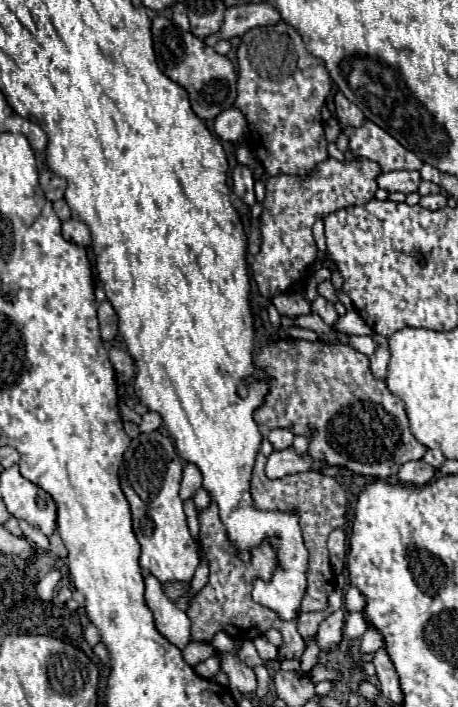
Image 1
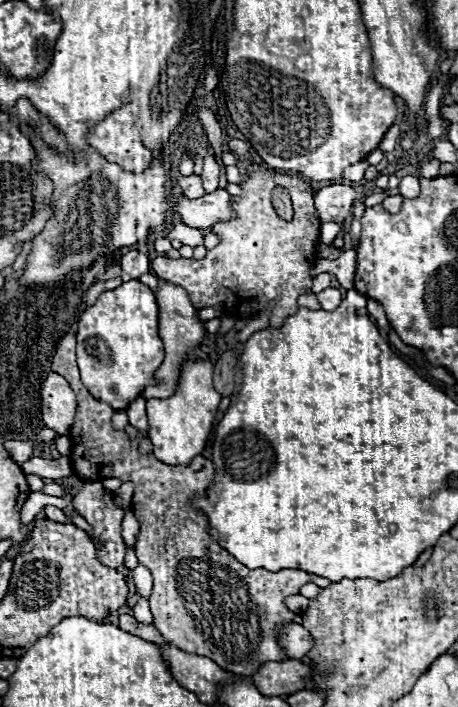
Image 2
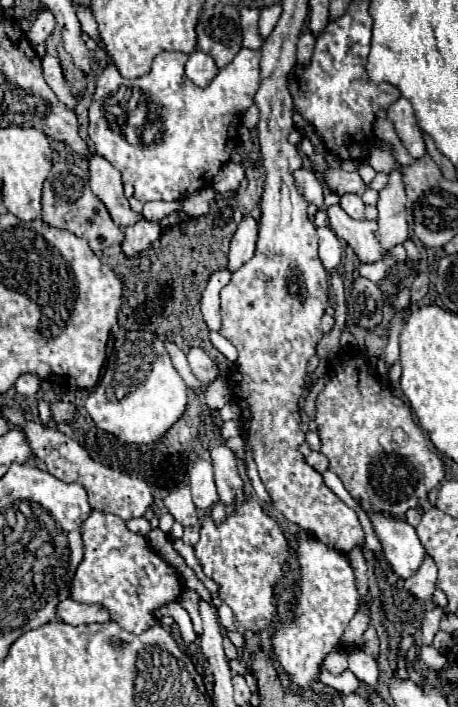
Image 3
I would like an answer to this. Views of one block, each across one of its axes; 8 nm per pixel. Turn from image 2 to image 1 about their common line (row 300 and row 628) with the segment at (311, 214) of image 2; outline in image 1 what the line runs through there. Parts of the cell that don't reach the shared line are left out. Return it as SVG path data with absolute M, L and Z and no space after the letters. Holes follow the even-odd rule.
M214 502L210 504L208 510L200 512L198 518L200 518L200 544L204 552L208 554L210 576L208 576L208 584L190 600L190 608L186 612L192 622L192 638L196 642L210 642L218 630L224 630L226 634L230 634L230 638L244 642L244 640L254 640L256 636L262 636L270 628L276 628L284 640L284 644L278 648L278 656L280 658L300 658L306 650L306 642L298 634L296 622L294 620L284 622L274 610L256 604L250 596L252 582L256 578L262 578L262 580L272 578L272 572L276 568L276 552L272 550L272 546L268 542L258 546L254 550L252 562L246 564L238 558L234 546L230 544L226 536L226 528L218 518L218 508Z

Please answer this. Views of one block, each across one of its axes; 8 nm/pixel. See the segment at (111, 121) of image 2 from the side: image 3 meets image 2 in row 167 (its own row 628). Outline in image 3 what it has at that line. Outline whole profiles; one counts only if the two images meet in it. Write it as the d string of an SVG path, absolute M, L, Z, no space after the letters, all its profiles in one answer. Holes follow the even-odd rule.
M92 510L92 514L82 524L82 542L84 542L84 558L76 568L70 598L80 604L102 604L102 608L108 610L110 622L116 622L122 630L142 634L146 628L152 628L156 624L156 612L176 602L182 592L182 582L174 566L170 566L148 542L146 536L130 532L126 526L126 520L122 520L116 514Z

